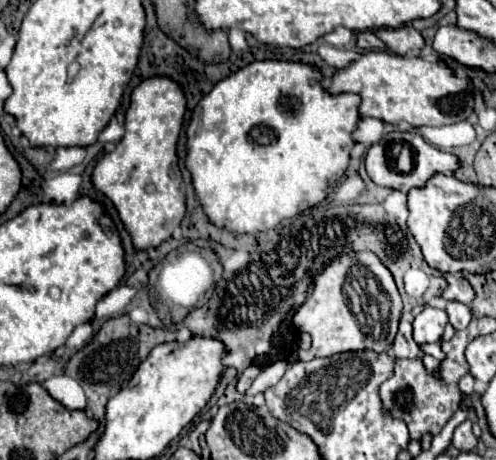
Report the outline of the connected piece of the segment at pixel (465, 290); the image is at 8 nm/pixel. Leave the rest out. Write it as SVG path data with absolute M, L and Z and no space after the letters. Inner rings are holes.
M456 279L454 283L450 283L444 289L442 299L446 299L446 301L460 301L460 303L468 305L474 299L474 291L472 291L472 287L470 287L470 283L466 279Z

